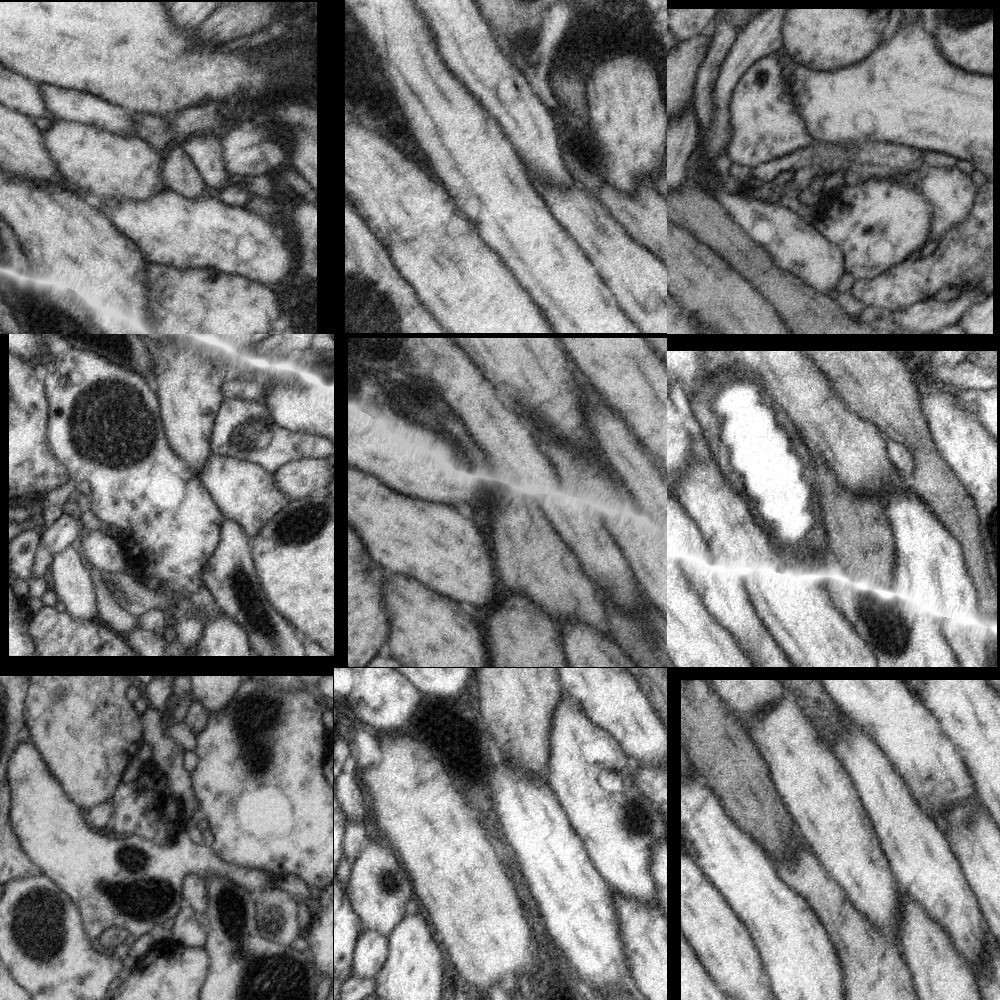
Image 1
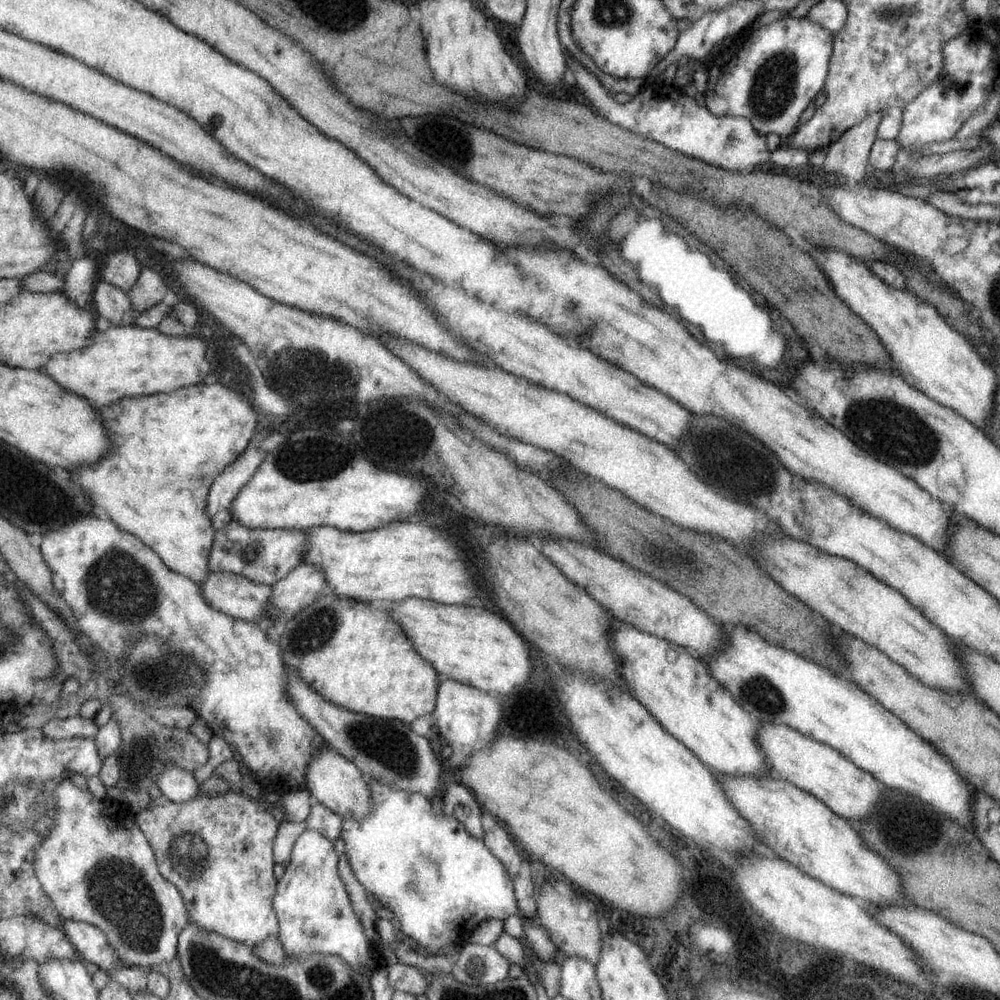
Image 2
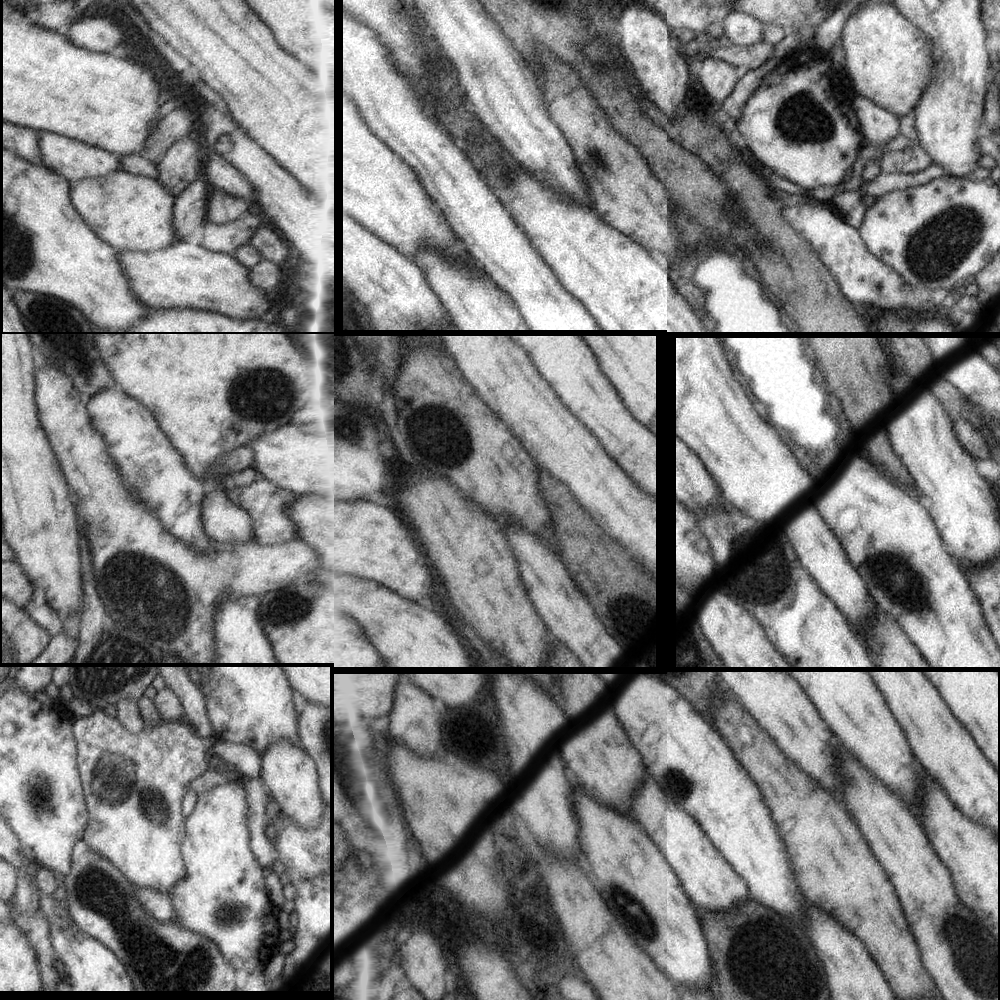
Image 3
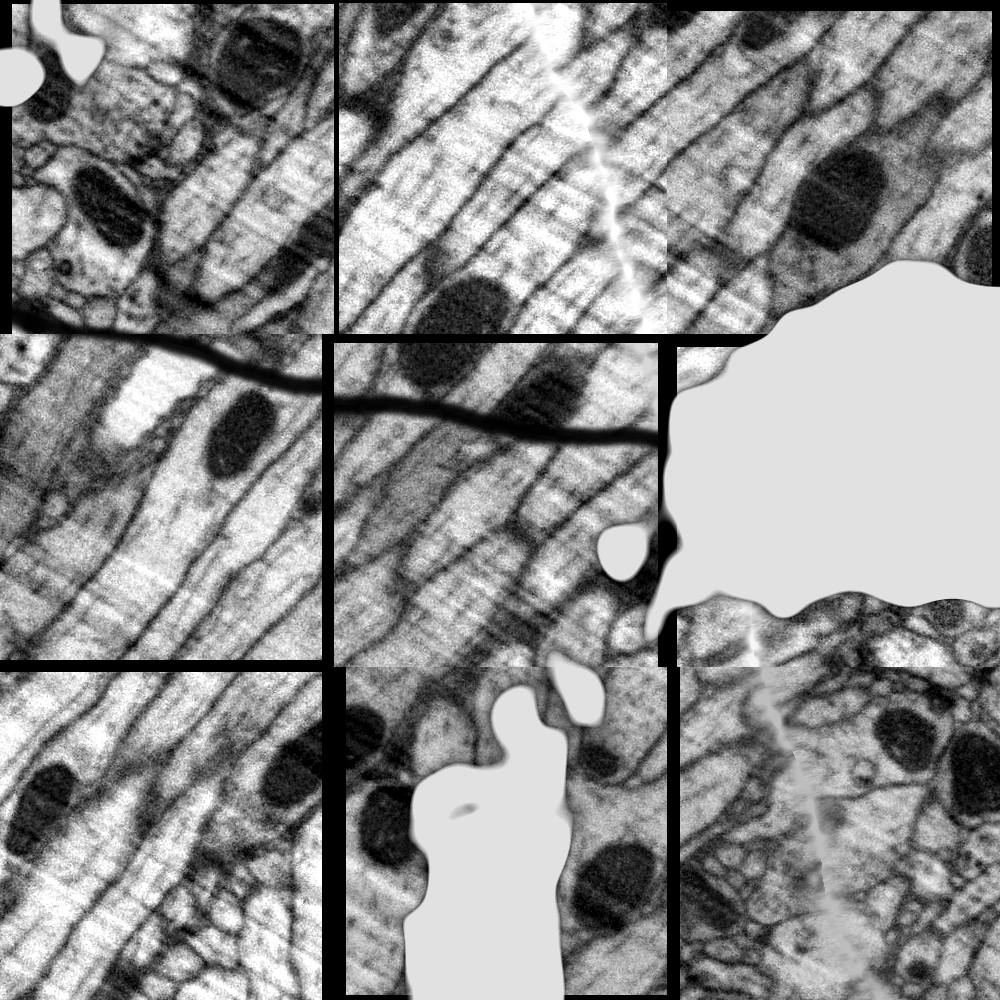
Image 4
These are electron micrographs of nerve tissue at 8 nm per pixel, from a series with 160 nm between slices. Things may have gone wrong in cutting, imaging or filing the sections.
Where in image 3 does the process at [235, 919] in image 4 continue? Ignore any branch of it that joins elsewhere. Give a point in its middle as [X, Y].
[224, 239]

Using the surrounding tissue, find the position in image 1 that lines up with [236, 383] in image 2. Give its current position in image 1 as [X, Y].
[258, 282]

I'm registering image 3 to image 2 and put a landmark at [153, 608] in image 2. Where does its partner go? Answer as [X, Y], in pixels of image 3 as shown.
[165, 523]

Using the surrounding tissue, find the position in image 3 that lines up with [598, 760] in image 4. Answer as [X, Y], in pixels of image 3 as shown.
[276, 608]

